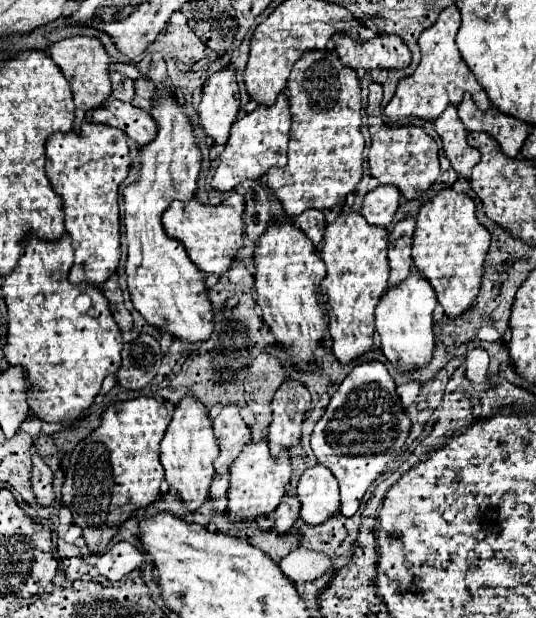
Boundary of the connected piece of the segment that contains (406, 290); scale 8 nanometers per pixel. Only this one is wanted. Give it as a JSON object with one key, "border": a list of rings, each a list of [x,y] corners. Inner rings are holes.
{"border":[[[413,268],[409,276],[389,286],[387,292],[381,296],[377,308],[375,308],[375,326],[381,336],[381,350],[387,356],[387,360],[401,372],[421,368],[425,362],[429,362],[433,352],[433,310],[435,310],[437,298],[433,292],[433,286],[427,282],[427,278]]]}

